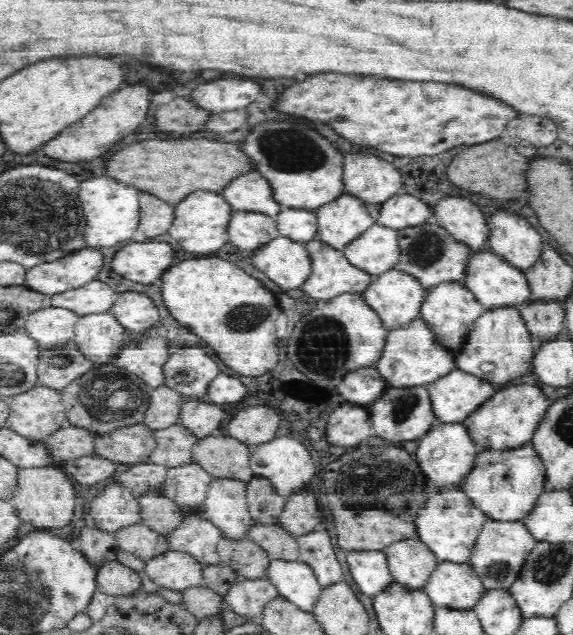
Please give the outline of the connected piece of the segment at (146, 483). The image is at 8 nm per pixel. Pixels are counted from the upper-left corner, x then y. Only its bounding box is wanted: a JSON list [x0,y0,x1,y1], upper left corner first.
[118,462,168,496]

